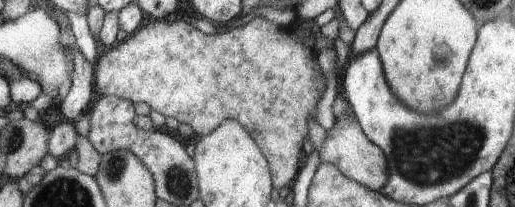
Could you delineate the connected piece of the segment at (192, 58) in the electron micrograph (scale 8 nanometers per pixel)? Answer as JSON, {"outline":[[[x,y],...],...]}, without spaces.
{"outline":[[[257,16],[228,32],[209,35],[183,20],[168,24],[165,19],[148,19],[127,40],[114,44],[101,53],[94,66],[94,87],[101,94],[123,97],[134,105],[149,104],[163,116],[173,116],[181,124],[191,126],[196,138],[215,131],[224,120],[241,120],[241,124],[245,124],[249,134],[260,145],[261,152],[268,157],[276,189],[292,188],[301,172],[299,162],[303,140],[307,138],[309,130],[307,122],[309,118],[315,118],[317,104],[321,100],[321,94],[325,92],[325,80],[321,80],[317,62],[313,60],[312,44],[300,41],[297,24],[294,20],[290,26],[283,27]]]}

